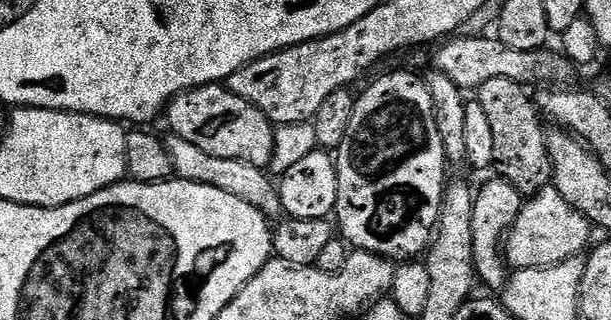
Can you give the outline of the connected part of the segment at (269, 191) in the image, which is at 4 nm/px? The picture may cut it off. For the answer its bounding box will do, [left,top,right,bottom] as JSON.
[163,133,282,217]

